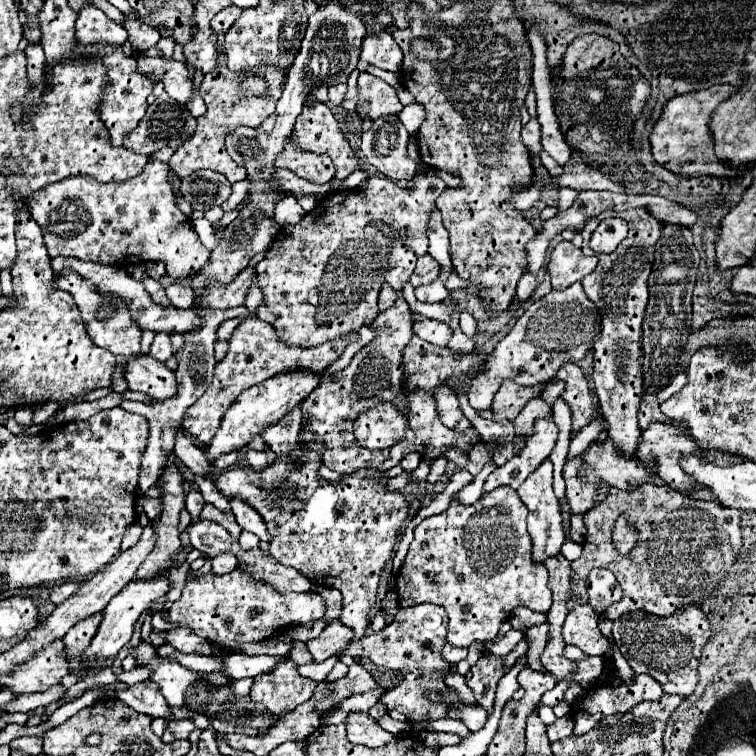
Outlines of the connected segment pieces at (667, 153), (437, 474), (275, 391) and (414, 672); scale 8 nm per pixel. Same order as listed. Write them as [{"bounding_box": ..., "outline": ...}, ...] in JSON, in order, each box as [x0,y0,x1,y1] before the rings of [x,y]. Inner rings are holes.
[{"bounding_box":[649,85,733,177],"outline":[[[715,85],[703,91],[685,93],[669,99],[649,137],[655,163],[683,177],[733,177],[733,169],[717,165],[717,157],[713,157],[713,141],[709,141],[709,113],[713,113],[713,109],[721,101],[725,101],[729,93],[733,93],[731,85]]]},{"bounding_box":[427,457,447,483],"outline":[[[439,457],[439,459],[431,465],[431,473],[427,475],[427,481],[429,481],[429,483],[437,483],[437,481],[441,479],[445,467],[447,467],[447,457]]]},{"bounding_box":[205,371,323,463],"outline":[[[285,371],[285,373],[277,373],[269,381],[245,389],[245,393],[241,393],[237,401],[229,407],[229,413],[225,413],[213,441],[207,445],[205,449],[207,461],[215,463],[225,453],[245,449],[255,435],[261,435],[267,427],[279,423],[295,405],[299,405],[319,385],[321,377],[323,375],[297,375],[297,371]]]},{"bounding_box":[345,603,449,725],"outline":[[[429,603],[415,605],[409,609],[399,609],[399,615],[383,631],[363,637],[361,641],[351,641],[345,649],[345,655],[369,657],[377,665],[399,671],[405,679],[397,687],[385,691],[379,701],[385,705],[387,715],[415,725],[425,719],[441,719],[447,715],[447,705],[429,705],[429,701],[425,701],[425,693],[429,693],[429,689],[447,687],[443,681],[443,673],[449,671],[449,663],[443,661],[441,657],[441,649],[447,643],[445,633],[447,633],[445,609]]]}]

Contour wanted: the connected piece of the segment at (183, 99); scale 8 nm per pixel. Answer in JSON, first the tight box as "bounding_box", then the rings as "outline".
{"bounding_box":[137,57,193,105],"outline":[[[147,57],[147,59],[137,59],[137,69],[139,73],[151,73],[151,69],[155,71],[155,75],[163,81],[165,77],[165,91],[169,93],[169,97],[177,99],[177,103],[181,105],[187,105],[193,97],[193,83],[189,79],[189,69],[185,63],[179,63],[179,61],[165,61],[161,57]]]}

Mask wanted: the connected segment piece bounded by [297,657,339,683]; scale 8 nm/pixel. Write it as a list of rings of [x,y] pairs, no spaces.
[[[333,657],[333,659],[329,659],[329,661],[323,661],[323,663],[315,663],[315,661],[313,661],[313,663],[309,663],[309,665],[301,665],[297,673],[301,673],[301,677],[313,679],[315,683],[321,683],[321,681],[325,681],[325,677],[329,675],[333,663],[337,663],[337,661],[339,661],[337,657]]]

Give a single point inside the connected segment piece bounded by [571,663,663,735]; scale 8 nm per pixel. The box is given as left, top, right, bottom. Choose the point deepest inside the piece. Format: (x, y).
(611, 695)

